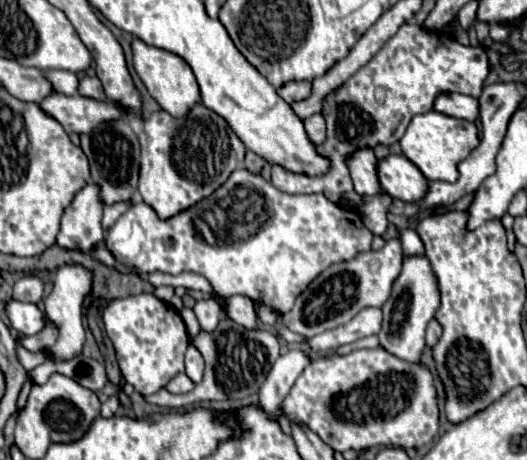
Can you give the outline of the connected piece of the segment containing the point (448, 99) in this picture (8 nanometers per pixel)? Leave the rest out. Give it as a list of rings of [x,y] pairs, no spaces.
[[[441,94],[435,100],[435,110],[453,118],[477,122],[479,118],[479,102],[473,96],[465,94]]]

